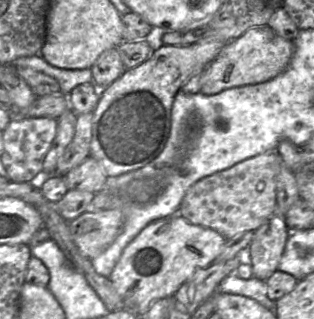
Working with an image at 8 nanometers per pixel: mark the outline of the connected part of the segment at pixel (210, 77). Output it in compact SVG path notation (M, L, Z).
M269 26L250 28L227 43L218 56L203 70L200 93L211 96L227 89L271 80L285 71L293 52L293 41L278 36Z

